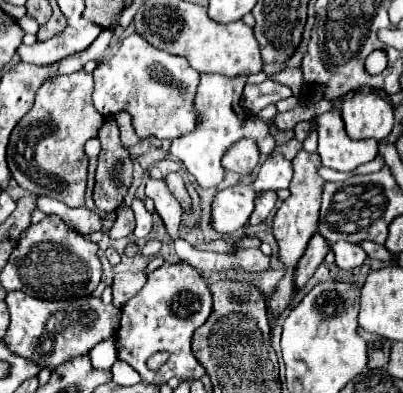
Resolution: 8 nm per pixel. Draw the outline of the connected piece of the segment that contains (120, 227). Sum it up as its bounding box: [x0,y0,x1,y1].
[109,205,135,239]

